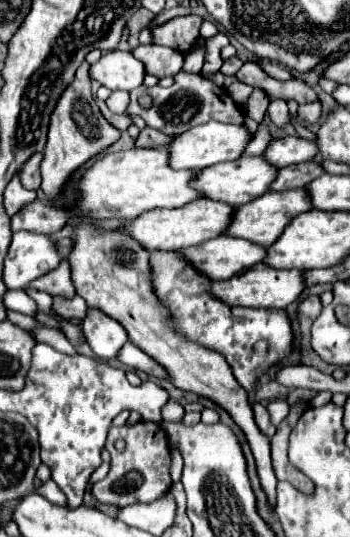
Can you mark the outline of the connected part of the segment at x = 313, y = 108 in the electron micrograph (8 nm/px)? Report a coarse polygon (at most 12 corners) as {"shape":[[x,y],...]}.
{"shape":[[319,102],[299,104],[297,116],[315,124],[321,116]]}

